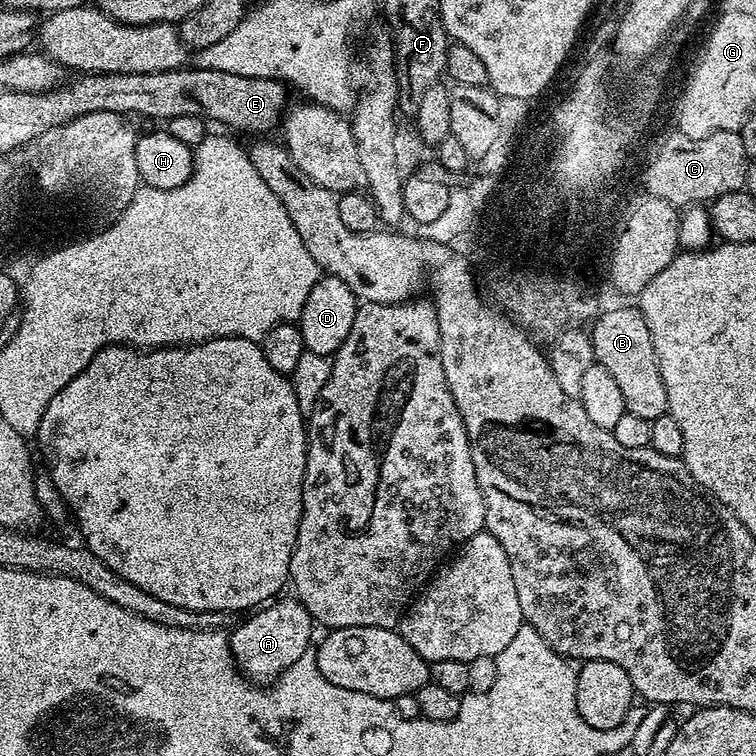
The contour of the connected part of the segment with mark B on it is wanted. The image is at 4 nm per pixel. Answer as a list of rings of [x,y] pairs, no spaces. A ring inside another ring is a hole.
[[[639,307],[611,311],[602,314],[590,328],[595,363],[606,366],[606,371],[615,379],[622,393],[624,411],[638,414],[638,418],[653,420],[668,411],[666,386],[658,370],[658,358],[654,354],[654,342],[650,342],[650,330]]]

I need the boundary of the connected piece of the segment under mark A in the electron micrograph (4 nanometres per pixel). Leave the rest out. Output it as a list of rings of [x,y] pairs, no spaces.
[[[295,598],[280,599],[273,599],[253,611],[244,618],[249,620],[241,619],[230,632],[230,647],[236,667],[256,686],[268,686],[279,680],[280,675],[294,666],[294,662],[298,662],[298,658],[302,658],[302,654],[309,651],[313,643],[314,621],[306,606],[302,606]]]

